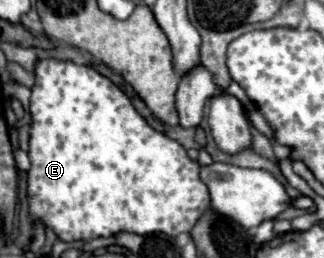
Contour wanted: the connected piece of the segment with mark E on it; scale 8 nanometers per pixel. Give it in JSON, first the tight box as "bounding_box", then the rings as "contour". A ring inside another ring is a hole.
{"bounding_box":[28,60,210,242],"contour":[[[42,60],[34,68],[36,84],[32,86],[30,96],[30,112],[32,112],[32,130],[30,130],[30,170],[28,170],[28,194],[30,194],[30,216],[34,220],[40,220],[42,224],[50,226],[60,240],[72,242],[72,240],[90,240],[98,236],[114,236],[118,232],[134,232],[134,234],[154,234],[164,232],[168,236],[178,236],[182,232],[190,232],[196,220],[210,208],[210,194],[208,186],[198,176],[198,162],[190,162],[186,156],[186,150],[176,142],[170,140],[166,134],[156,132],[146,124],[146,120],[136,112],[130,98],[106,76],[98,74],[94,68],[84,64],[72,64],[72,62],[60,62],[60,60]]]}

